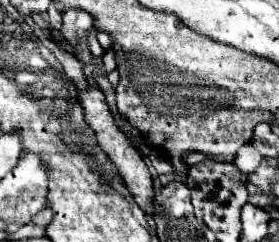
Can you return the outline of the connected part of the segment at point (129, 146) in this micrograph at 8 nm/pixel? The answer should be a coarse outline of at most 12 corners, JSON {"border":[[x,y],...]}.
{"border":[[96,84],[80,92],[86,122],[136,204],[152,216],[154,184]]}

